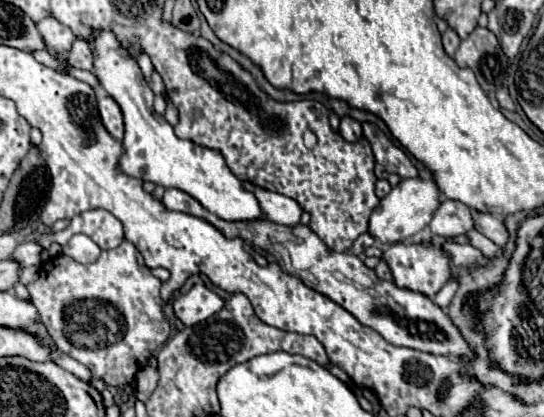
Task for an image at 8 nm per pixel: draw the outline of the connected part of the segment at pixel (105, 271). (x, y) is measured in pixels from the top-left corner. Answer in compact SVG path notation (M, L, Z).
M124 239L116 249L102 251L102 255L88 265L76 263L66 255L58 255L44 261L38 279L28 285L28 291L54 345L76 361L84 363L92 371L92 377L102 379L108 387L122 387L132 383L138 369L148 363L148 359L164 345L170 335L170 323L166 321L162 311L160 285L162 281L150 273L138 249Z

